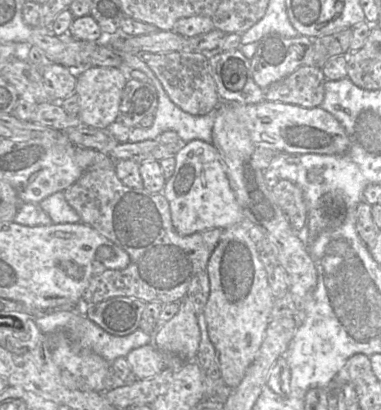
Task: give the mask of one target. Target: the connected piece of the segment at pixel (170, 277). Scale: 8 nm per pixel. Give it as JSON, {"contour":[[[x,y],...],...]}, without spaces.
{"contour":[[[114,167],[89,168],[71,186],[63,191],[68,204],[77,212],[80,222],[91,226],[102,236],[123,249],[130,257],[125,269],[107,269],[94,276],[82,296],[82,304],[95,304],[113,297],[134,297],[148,302],[178,303],[186,297],[192,279],[206,270],[209,257],[219,242],[221,229],[199,231],[182,236],[174,228],[168,200],[162,193],[155,194],[144,188],[124,185]]]}

